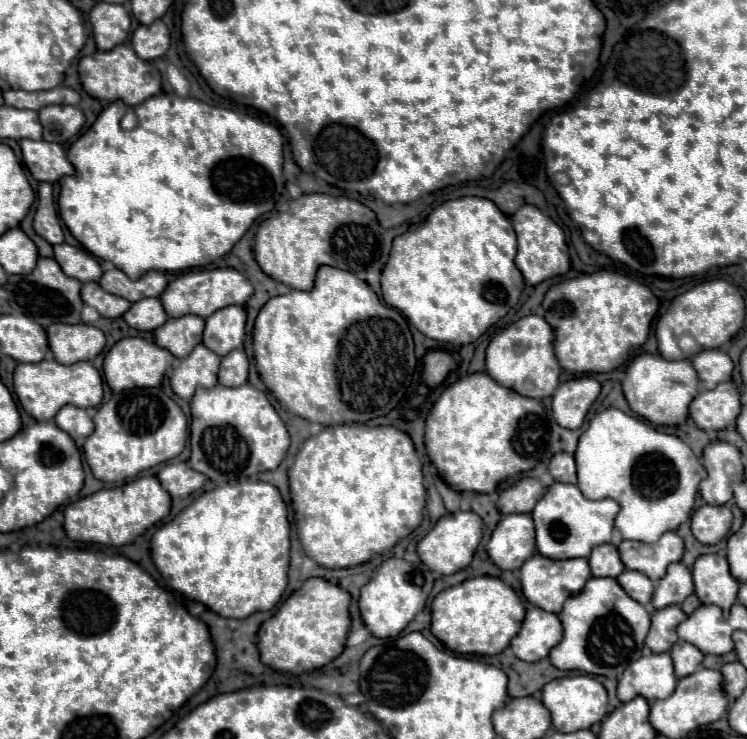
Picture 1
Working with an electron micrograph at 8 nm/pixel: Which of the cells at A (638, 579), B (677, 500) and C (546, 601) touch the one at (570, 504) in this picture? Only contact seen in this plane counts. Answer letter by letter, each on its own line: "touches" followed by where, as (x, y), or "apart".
A: apart
B: touches (601, 498)
C: touches (560, 559)

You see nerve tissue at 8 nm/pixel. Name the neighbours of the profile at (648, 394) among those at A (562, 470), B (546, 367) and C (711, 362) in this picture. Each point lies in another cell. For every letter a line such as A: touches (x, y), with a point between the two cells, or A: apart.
A: apart
B: apart
C: touches (696, 373)

